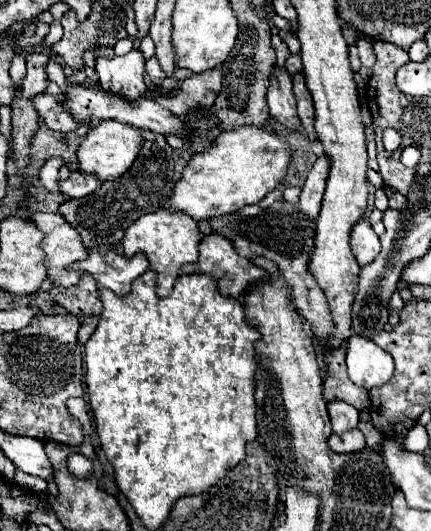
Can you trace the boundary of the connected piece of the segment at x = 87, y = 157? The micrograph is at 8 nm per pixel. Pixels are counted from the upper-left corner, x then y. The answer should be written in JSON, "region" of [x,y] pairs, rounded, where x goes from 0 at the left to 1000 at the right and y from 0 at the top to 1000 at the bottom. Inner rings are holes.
{"region":[[[241,226],[204,249],[204,256],[190,264],[190,271],[181,279],[186,320],[204,324],[204,328],[223,328],[223,331],[232,331],[232,339],[274,335],[320,298],[320,290],[329,282],[329,267],[334,267],[334,260],[329,260],[325,241],[311,241],[311,237],[274,230],[274,226]]]}

